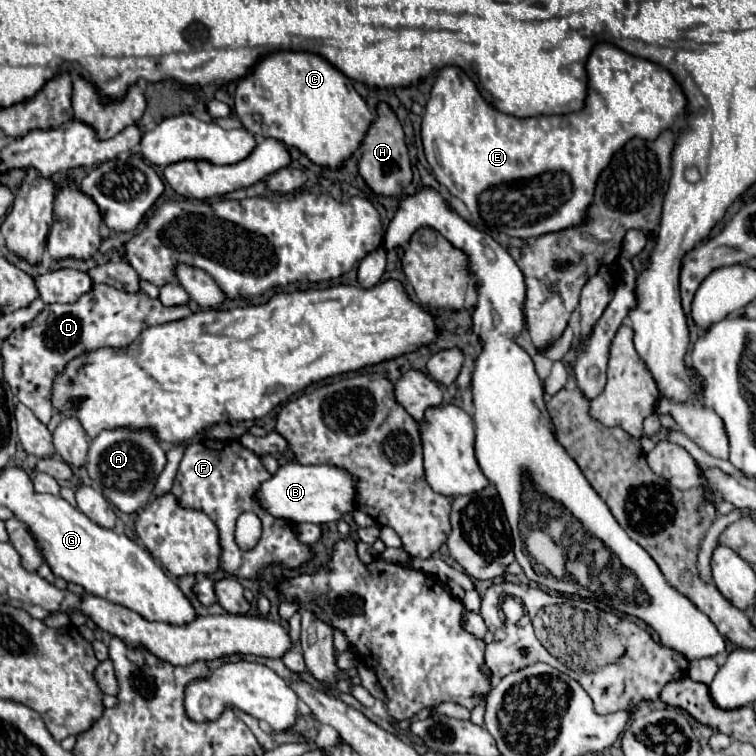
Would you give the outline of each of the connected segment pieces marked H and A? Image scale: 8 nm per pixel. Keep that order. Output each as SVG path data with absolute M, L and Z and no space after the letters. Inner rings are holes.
M387 103L377 105L375 121L369 125L363 141L361 141L361 159L359 159L359 175L365 179L365 183L383 197L391 195L403 195L405 187L411 185L411 161L409 151L405 145L405 133L403 127L395 115L395 111Z
M105 429L89 445L87 473L93 487L99 489L119 511L137 513L149 503L155 481L165 467L165 449L151 429Z

